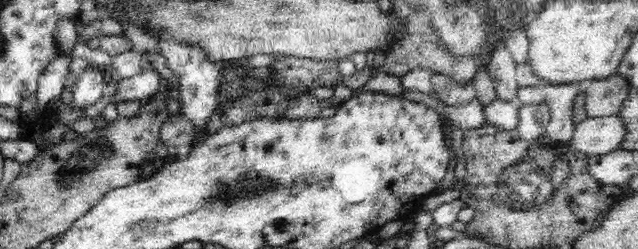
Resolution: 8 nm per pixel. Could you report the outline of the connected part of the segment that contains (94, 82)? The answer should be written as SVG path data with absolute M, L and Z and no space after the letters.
M89 66L87 71L79 76L73 89L73 102L67 108L82 110L93 106L97 101L102 100L103 91L107 79L99 71L95 71L95 66Z

